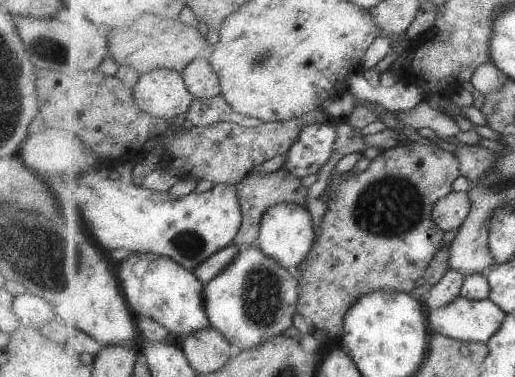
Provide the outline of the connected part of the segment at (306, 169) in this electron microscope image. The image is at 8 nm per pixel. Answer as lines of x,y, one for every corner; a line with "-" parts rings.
330,119
306,126
298,136
298,142
287,153
281,168
290,170
298,178
318,174
332,158
337,138
337,126

